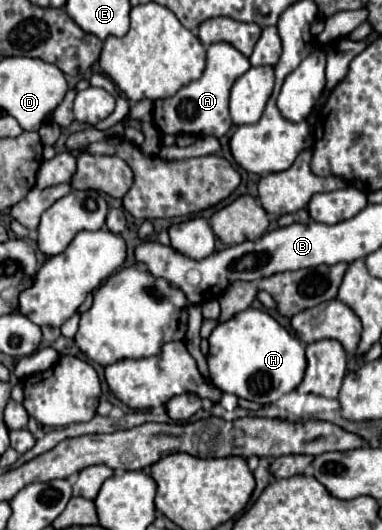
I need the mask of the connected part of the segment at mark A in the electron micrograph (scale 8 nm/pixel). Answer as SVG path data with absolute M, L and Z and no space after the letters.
M214 43L208 47L206 57L206 69L200 79L184 85L176 95L170 99L158 99L154 101L154 123L162 133L178 135L178 133L190 133L190 135L214 135L222 137L232 127L232 119L228 113L228 93L232 83L244 75L250 69L250 61L232 45L228 43Z

